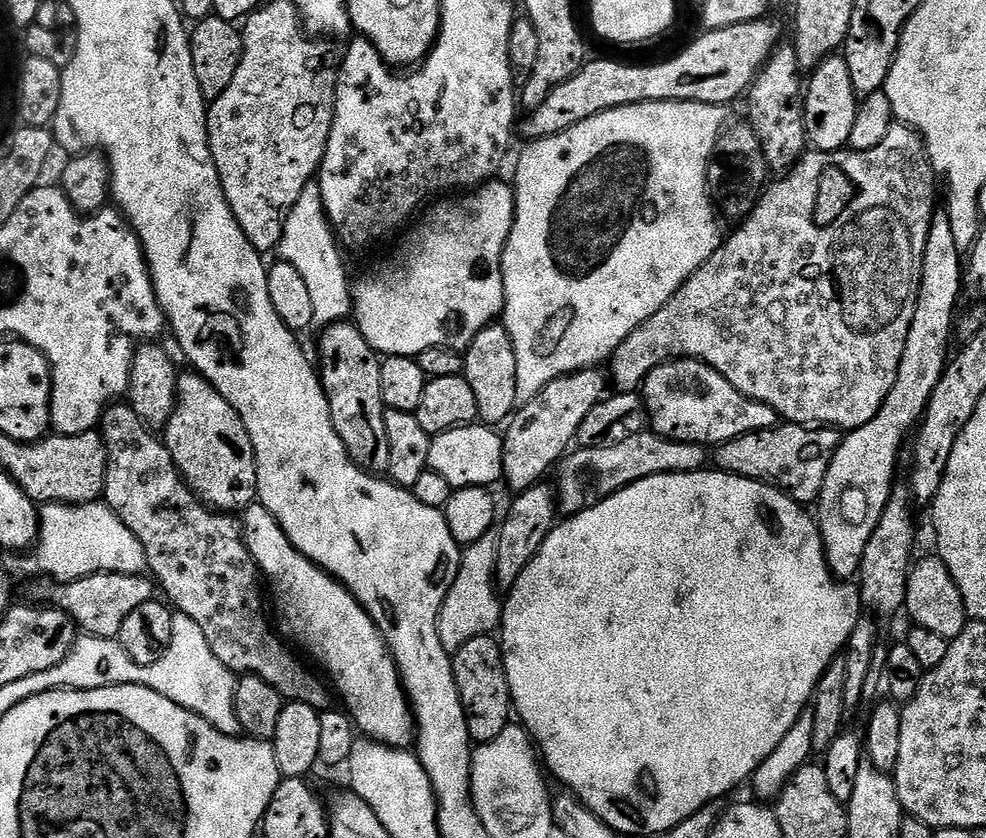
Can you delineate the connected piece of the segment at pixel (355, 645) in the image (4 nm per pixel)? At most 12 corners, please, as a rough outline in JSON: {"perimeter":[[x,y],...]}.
{"perimeter":[[263,504],[244,541],[278,628],[367,739],[407,749],[408,693],[368,611]]}

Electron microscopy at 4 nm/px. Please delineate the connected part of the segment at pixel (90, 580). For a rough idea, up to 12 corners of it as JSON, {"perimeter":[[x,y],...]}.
{"perimeter":[[99,572],[28,588],[81,633],[115,641],[154,599],[147,575]]}

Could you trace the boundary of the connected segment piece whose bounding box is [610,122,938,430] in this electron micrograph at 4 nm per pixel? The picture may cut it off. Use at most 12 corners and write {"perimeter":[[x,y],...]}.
{"perimeter":[[805,151],[610,357],[789,424],[890,394],[938,177]]}

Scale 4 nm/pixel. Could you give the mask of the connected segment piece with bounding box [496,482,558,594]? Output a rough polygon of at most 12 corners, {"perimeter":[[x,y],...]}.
{"perimeter":[[547,483],[519,493],[498,531],[507,594],[558,523]]}

